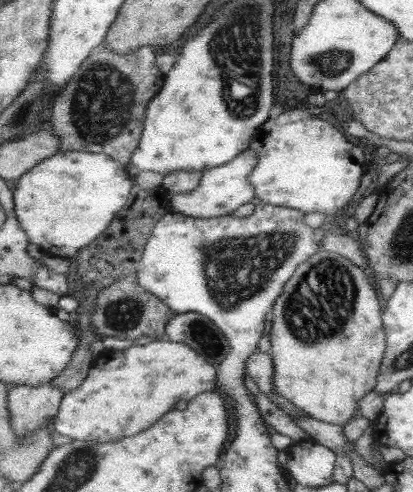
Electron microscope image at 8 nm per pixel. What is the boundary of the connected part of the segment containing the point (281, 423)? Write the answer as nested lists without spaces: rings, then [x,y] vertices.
[[[243,375],[243,385],[249,394],[251,394],[259,417],[261,417],[264,423],[271,425],[276,433],[289,437],[293,442],[310,441],[312,443],[313,440],[309,436],[306,436],[306,433],[301,428],[295,426],[292,418],[286,412],[277,407],[276,404],[268,400],[259,391],[257,385],[249,376]]]

